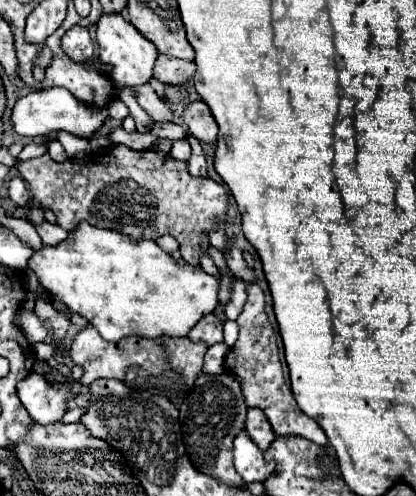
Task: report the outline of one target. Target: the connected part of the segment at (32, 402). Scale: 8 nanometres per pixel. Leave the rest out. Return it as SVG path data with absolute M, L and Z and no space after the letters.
M36 371L22 379L16 389L22 405L28 409L30 417L36 423L58 423L68 409L66 401L72 399L72 393L68 389L52 387Z

